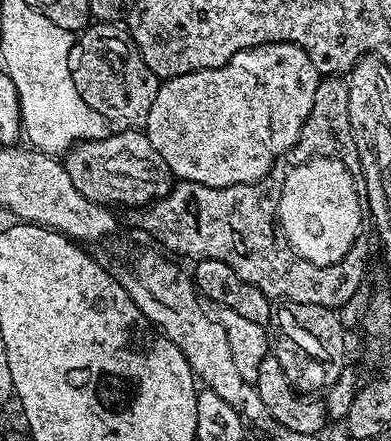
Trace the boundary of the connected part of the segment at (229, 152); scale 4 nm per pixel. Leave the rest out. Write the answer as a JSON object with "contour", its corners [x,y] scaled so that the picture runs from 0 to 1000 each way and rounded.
{"contour":[[[673,98],[662,107],[639,107],[616,120],[606,120],[575,147],[563,152],[473,166],[409,186],[402,220],[376,259],[371,304],[379,320],[391,329],[391,338],[402,338],[402,347],[412,347],[422,374],[437,385],[437,395],[450,408],[473,415],[512,415],[537,424],[583,424],[609,415],[657,415],[680,408],[691,399],[683,395],[691,392],[693,376],[703,370],[703,358],[721,342],[724,349],[742,345],[744,331],[765,317],[775,279],[790,265],[790,247],[801,247],[801,220],[811,211],[818,177],[816,159],[806,154],[801,138],[790,138],[780,111],[770,111],[760,102],[747,98]]]}

